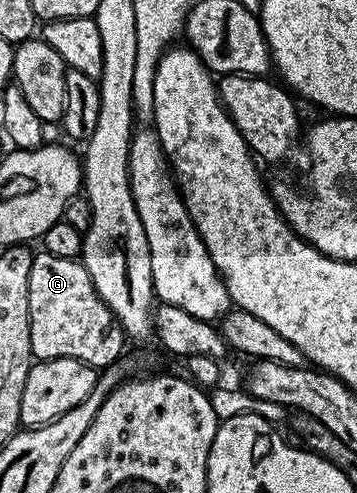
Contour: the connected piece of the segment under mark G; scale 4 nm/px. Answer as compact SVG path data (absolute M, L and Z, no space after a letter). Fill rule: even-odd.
M46 252L36 253L33 257L33 268L29 268L29 320L31 321L31 352L36 359L46 360L49 358L72 358L73 360L81 360L87 366L96 368L106 368L118 361L123 350L123 342L125 343L125 335L123 327L115 320L115 313L101 300L101 296L97 292L97 288L93 284L93 280L89 276L89 272L83 267L82 261L73 258L62 258L61 256L53 256Z

